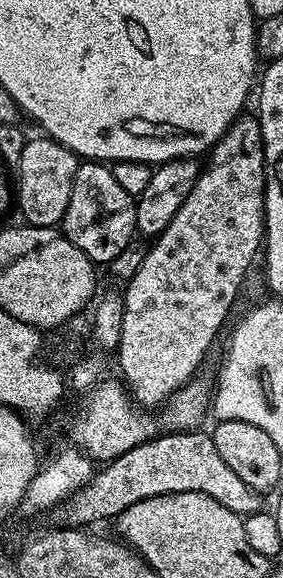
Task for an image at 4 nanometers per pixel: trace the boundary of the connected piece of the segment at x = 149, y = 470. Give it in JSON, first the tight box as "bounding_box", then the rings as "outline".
{"bounding_box":[56,428,264,526],"outline":[[[195,428],[177,432],[162,432],[158,437],[150,438],[144,444],[136,444],[136,448],[128,448],[128,452],[105,463],[85,486],[71,494],[57,507],[56,513],[66,521],[63,523],[86,526],[88,522],[98,522],[104,518],[113,520],[120,512],[124,512],[124,508],[137,504],[140,500],[176,492],[204,492],[204,496],[212,496],[212,500],[224,504],[224,508],[230,508],[232,512],[243,516],[263,509],[264,502],[258,499],[261,498],[259,491],[248,488],[248,484],[244,484],[244,480],[240,480],[240,476],[236,476],[236,472],[232,472],[228,464],[224,464],[220,452],[216,452],[213,437],[209,433],[201,434],[200,431],[201,429]]]}

